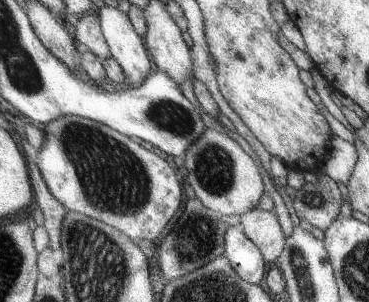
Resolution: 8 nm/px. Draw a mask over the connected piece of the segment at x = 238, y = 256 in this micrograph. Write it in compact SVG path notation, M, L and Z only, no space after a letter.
M229 226L225 241L226 257L246 281L258 284L265 279L268 263L264 254L240 227Z

